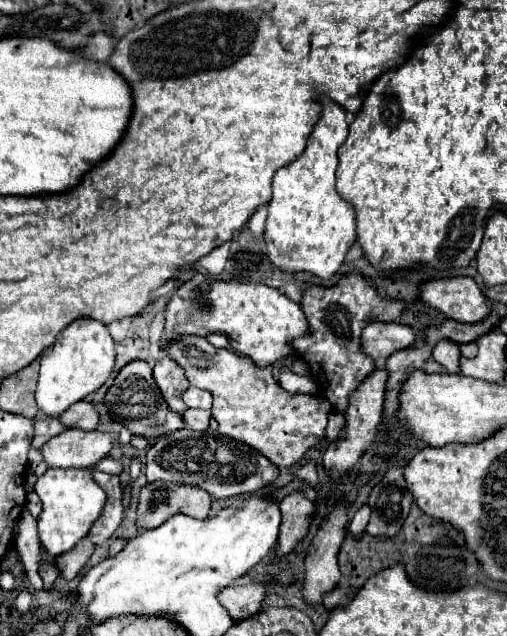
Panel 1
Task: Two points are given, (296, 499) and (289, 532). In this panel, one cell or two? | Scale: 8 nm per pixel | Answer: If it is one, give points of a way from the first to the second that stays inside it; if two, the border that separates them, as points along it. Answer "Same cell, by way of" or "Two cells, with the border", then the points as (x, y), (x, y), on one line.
Same cell, by way of (293, 505)

